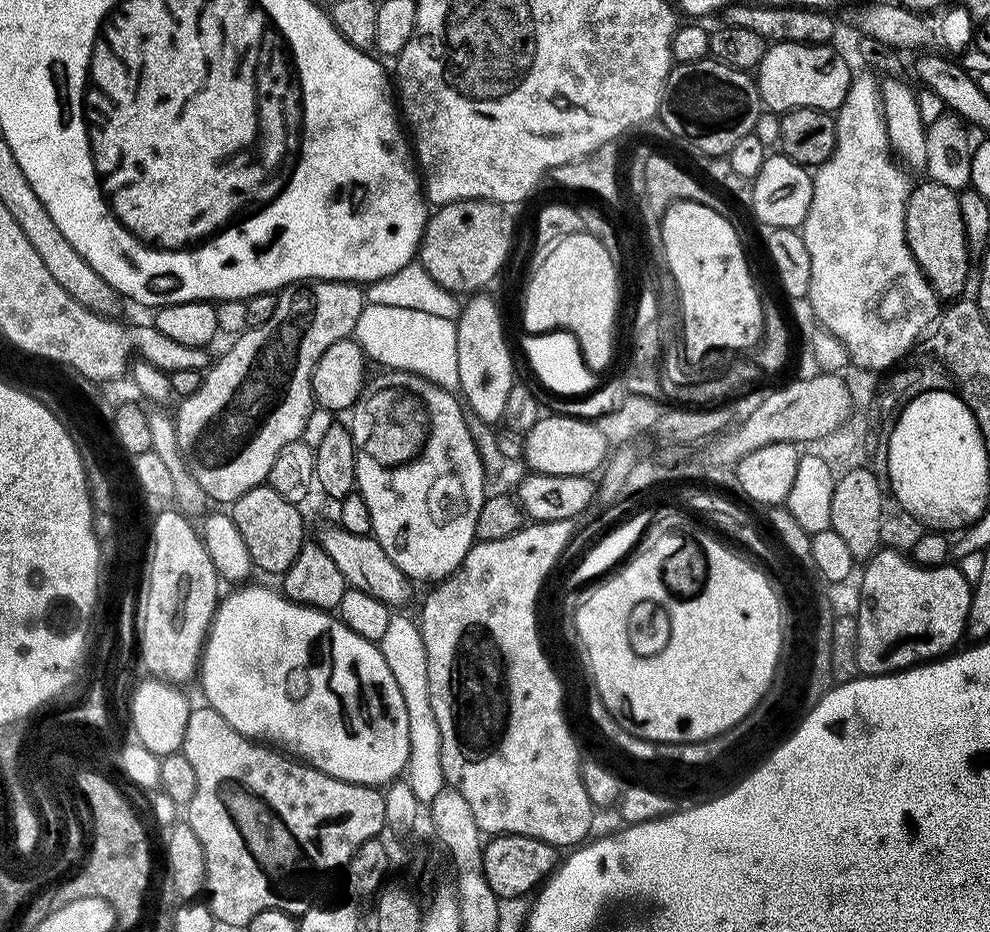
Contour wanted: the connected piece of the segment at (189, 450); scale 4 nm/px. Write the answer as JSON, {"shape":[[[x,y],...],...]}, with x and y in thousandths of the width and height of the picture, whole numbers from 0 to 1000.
{"shape":[[[343,300],[292,305],[280,317],[279,332],[273,345],[246,354],[227,376],[226,383],[205,400],[200,415],[181,430],[176,454],[182,486],[192,510],[198,514],[211,538],[219,536],[222,543],[237,541],[244,530],[248,530],[248,526],[270,516],[285,479],[306,469],[307,458],[317,437],[317,397],[325,380],[329,380],[337,367],[351,365],[359,357],[369,325],[369,310],[362,305],[347,305]]]}

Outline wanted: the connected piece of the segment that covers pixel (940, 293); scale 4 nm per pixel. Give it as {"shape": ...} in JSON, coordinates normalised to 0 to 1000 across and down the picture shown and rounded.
{"shape":[[[934,192],[933,197],[926,196],[921,203],[919,212],[915,217],[915,260],[917,261],[917,267],[919,273],[923,273],[923,281],[927,281],[927,285],[933,292],[933,296],[937,299],[941,310],[945,312],[946,319],[954,320],[954,318],[962,318],[958,320],[966,320],[971,317],[970,313],[974,309],[974,304],[978,300],[978,279],[980,280],[980,271],[978,269],[978,261],[976,260],[976,247],[972,242],[972,225],[970,224],[970,212],[967,203],[957,202],[952,200],[945,193]]]}

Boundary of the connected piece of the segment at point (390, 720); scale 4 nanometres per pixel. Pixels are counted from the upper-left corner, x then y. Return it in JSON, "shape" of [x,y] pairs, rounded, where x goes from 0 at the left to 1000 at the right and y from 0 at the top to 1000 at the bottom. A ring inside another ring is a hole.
{"shape":[[[247,626],[225,641],[218,650],[218,658],[210,673],[210,686],[206,688],[206,697],[202,705],[200,731],[206,737],[209,759],[215,760],[236,783],[240,783],[252,794],[266,796],[286,805],[292,812],[328,828],[342,837],[355,841],[374,841],[389,843],[400,832],[407,829],[412,823],[414,809],[414,769],[410,767],[410,752],[406,750],[406,740],[402,740],[402,732],[398,732],[398,723],[394,723],[394,715],[390,715],[390,706],[386,706],[383,694],[377,688],[366,685],[354,672],[349,672],[342,660],[326,652],[308,652],[306,648],[298,648],[287,638],[286,634],[266,631],[263,627]]]}

